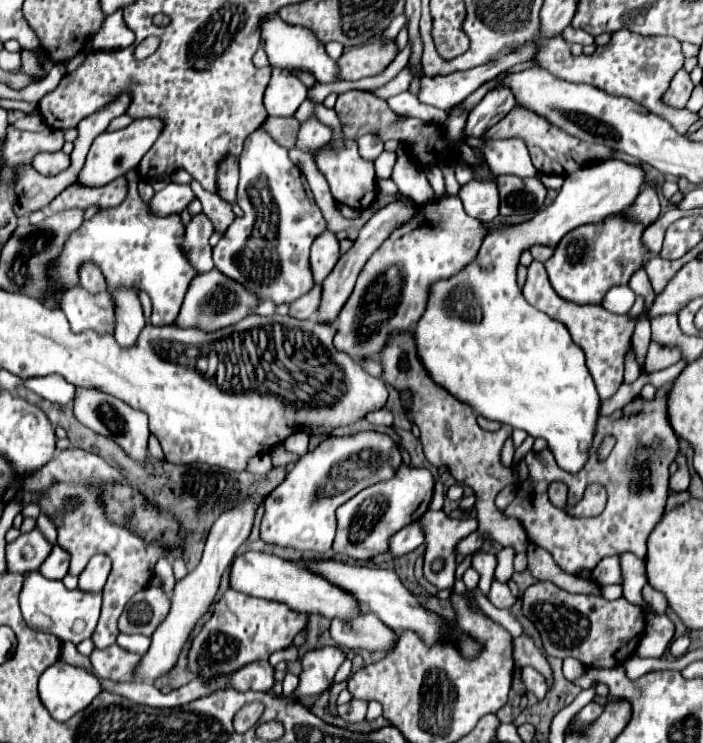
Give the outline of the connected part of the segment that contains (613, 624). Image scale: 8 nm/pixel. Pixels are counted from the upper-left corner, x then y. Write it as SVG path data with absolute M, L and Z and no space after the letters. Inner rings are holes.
M535 582L521 596L521 612L535 624L543 638L543 648L555 658L577 658L589 668L615 668L625 664L637 650L645 634L649 614L665 614L667 600L661 592L643 586L645 606L631 604L625 596L609 602L593 594L569 594L555 584Z

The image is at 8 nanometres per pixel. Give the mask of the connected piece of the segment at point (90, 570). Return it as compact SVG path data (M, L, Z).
M103 554L93 556L87 568L79 574L79 588L83 592L101 592L107 582L109 570L111 570L111 560L107 556Z

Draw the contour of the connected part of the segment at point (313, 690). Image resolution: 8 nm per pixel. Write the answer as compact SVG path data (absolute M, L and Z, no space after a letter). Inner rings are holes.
M323 646L305 652L305 656L301 658L299 686L291 696L295 700L301 700L303 696L317 696L325 692L333 684L333 676L345 662L345 658L347 654L337 646Z

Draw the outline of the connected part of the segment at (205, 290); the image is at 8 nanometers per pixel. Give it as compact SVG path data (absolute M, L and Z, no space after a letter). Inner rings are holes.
M213 268L211 272L197 274L191 280L185 300L183 300L183 306L181 306L181 312L175 318L173 326L177 326L177 328L191 326L191 328L201 328L205 332L219 330L229 324L241 322L245 316L249 316L255 310L255 306L259 306L261 298L253 296L253 292L249 292L243 284L237 284L237 280L229 280L229 276L223 276L223 280L217 280L215 274L217 274L217 270Z

